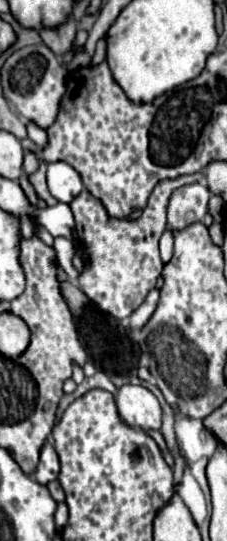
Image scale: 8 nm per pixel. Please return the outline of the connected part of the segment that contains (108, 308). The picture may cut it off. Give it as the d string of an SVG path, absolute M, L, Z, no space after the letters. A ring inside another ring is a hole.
M193 173L181 175L177 179L159 181L153 193L149 195L143 215L141 209L134 210L127 218L130 221L111 219L103 203L99 203L99 199L95 199L85 189L71 201L71 211L77 223L75 239L81 243L85 255L85 269L77 279L77 285L101 311L109 313L115 319L125 319L131 315L131 311L135 311L143 303L147 293L155 287L157 277L161 275L163 269L163 263L159 259L159 237L167 229L169 197L175 189L189 183L197 183L201 179L203 179L201 173Z

